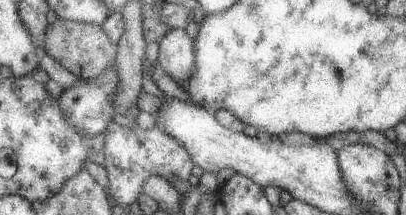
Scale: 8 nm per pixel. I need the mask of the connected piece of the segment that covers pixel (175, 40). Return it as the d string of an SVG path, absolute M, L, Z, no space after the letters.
M172 28L159 42L160 62L165 73L179 85L192 80L196 68L195 41L185 28Z

